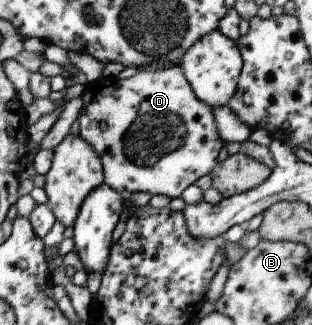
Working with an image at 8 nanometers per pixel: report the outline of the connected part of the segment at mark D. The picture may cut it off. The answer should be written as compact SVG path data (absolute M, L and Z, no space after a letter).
M181 65L154 72L139 69L127 79L111 79L89 86L81 97L83 109L79 116L79 134L102 158L105 182L126 197L136 192L148 192L151 196L164 194L171 199L180 198L188 186L209 175L220 161L225 141L216 124L215 109L196 96Z

